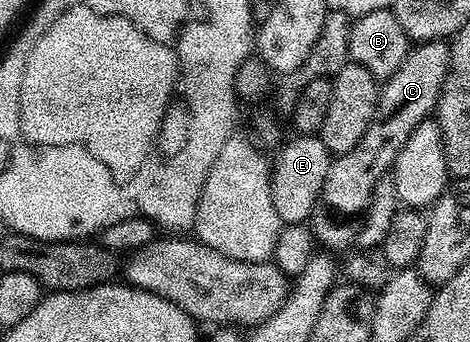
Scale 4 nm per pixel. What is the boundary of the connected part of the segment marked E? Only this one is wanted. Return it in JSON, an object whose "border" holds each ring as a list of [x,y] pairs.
{"border":[[[295,135],[293,139],[287,139],[277,149],[278,157],[272,160],[271,194],[276,213],[283,224],[304,224],[314,215],[314,207],[324,186],[324,178],[328,178],[332,154],[317,135]]]}

